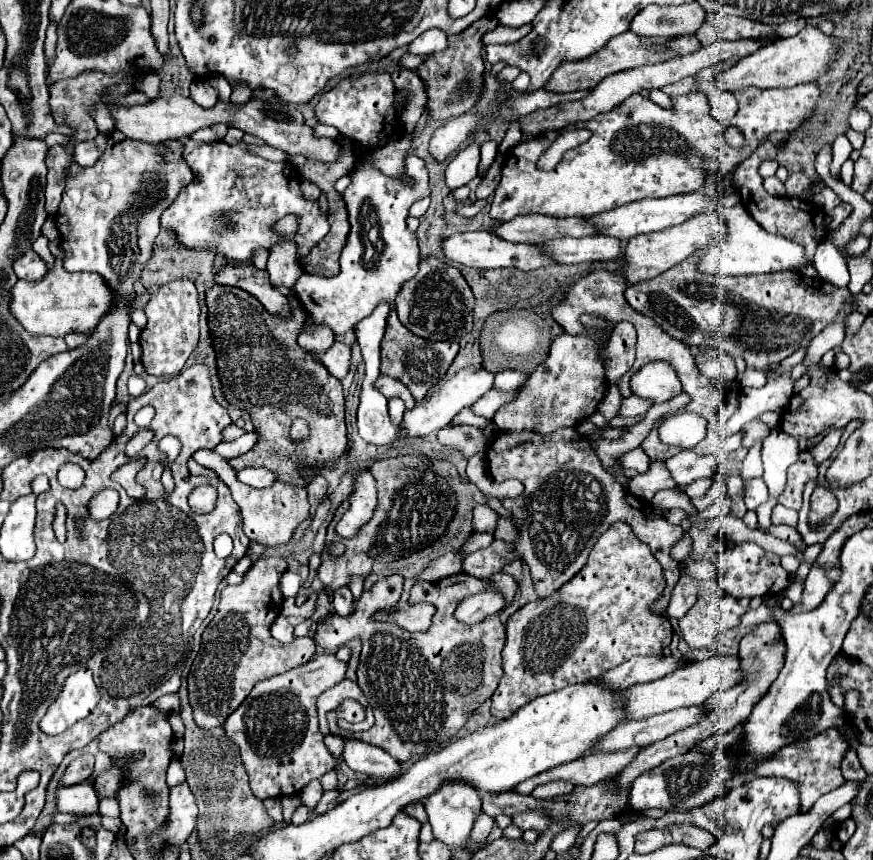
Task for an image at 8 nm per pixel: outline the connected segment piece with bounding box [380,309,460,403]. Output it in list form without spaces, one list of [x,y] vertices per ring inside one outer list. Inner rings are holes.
[[[392,309],[388,315],[388,325],[386,325],[386,333],[382,339],[382,367],[380,373],[382,375],[390,375],[398,381],[402,381],[416,403],[420,403],[424,399],[424,395],[428,393],[428,389],[432,385],[436,385],[444,373],[448,371],[450,363],[454,361],[456,353],[458,353],[458,343],[456,341],[428,341],[422,337],[416,337],[414,333],[410,333],[396,317],[396,311]]]

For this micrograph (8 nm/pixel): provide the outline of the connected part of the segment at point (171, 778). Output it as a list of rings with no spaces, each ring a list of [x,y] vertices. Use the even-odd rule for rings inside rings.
[[[174,761],[168,767],[168,771],[166,771],[166,783],[168,783],[168,787],[176,787],[176,785],[184,783],[184,771],[182,771],[182,765],[178,761]]]

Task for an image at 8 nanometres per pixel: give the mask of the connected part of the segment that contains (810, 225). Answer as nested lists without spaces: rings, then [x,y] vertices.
[[[766,141],[764,145],[760,145],[732,175],[732,183],[738,189],[738,193],[744,197],[744,205],[748,209],[748,213],[768,231],[768,233],[780,233],[780,237],[786,239],[794,239],[798,241],[798,245],[802,245],[806,249],[806,259],[812,263],[818,245],[822,243],[822,239],[826,237],[826,221],[824,221],[824,213],[812,205],[808,205],[806,201],[800,199],[784,199],[784,197],[772,197],[766,193],[763,187],[763,178],[758,173],[758,167],[762,161],[768,159],[776,159],[776,145]]]

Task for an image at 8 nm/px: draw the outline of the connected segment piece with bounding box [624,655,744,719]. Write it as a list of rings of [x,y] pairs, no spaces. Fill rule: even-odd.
[[[714,655],[704,661],[686,663],[684,667],[676,669],[674,673],[670,673],[662,679],[626,689],[624,695],[626,695],[628,719],[642,719],[648,715],[656,715],[656,713],[664,713],[664,711],[672,711],[672,709],[680,709],[680,707],[702,705],[716,691],[720,691],[720,693],[728,691],[728,689],[736,687],[738,683],[742,683],[742,679],[744,679],[744,671],[740,667],[738,655]]]

